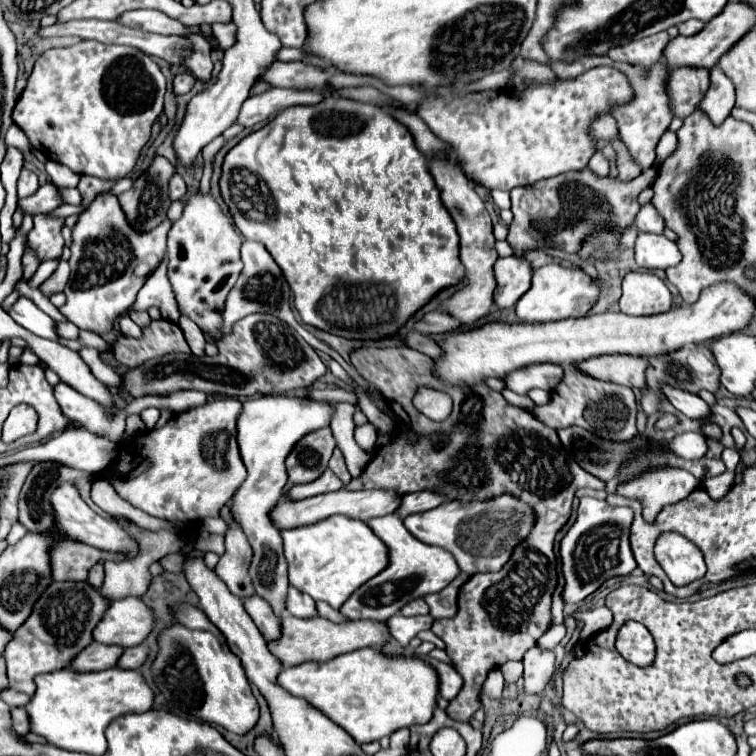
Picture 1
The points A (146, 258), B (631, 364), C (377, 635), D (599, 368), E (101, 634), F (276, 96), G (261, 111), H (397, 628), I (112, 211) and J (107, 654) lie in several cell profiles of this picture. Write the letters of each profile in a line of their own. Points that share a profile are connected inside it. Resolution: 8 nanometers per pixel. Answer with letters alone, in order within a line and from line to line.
A I
B D
C
E
F G
H
J

